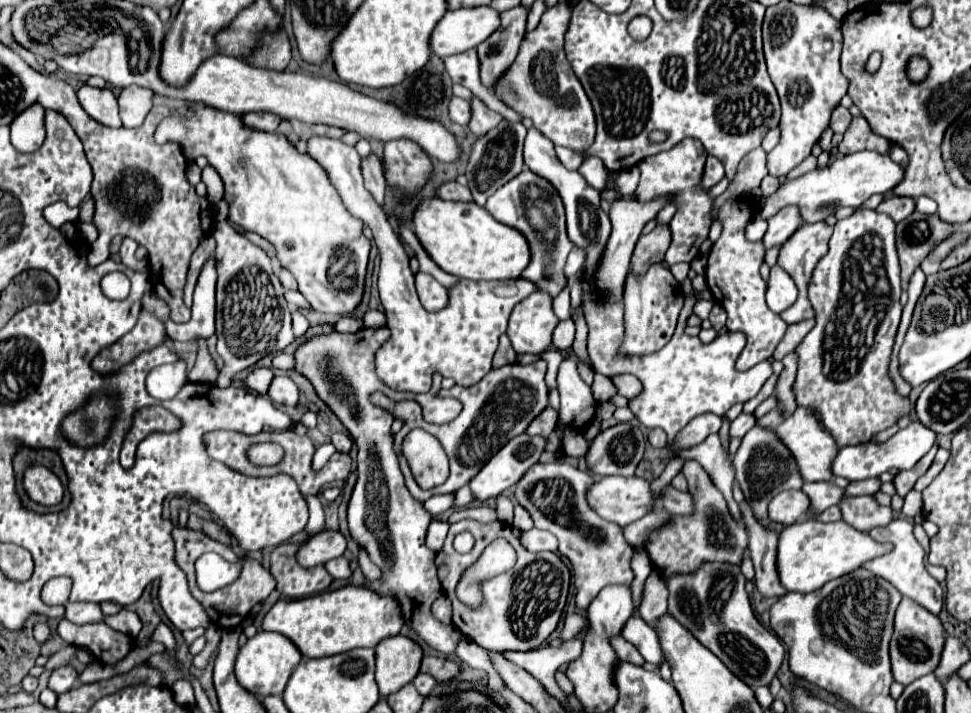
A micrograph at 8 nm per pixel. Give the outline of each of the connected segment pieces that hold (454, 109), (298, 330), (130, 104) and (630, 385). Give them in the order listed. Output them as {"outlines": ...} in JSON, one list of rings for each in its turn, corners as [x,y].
{"outlines":[[[[452,98],[450,100],[450,118],[460,124],[460,126],[468,126],[470,118],[472,118],[472,108],[470,108],[470,102],[462,100],[462,98]]],[[[294,310],[292,312],[292,324],[294,324],[294,334],[296,336],[300,336],[300,334],[304,334],[306,330],[308,330],[308,320],[306,320],[306,316],[300,312],[300,310]]],[[[128,86],[118,96],[120,118],[124,128],[138,128],[152,108],[152,90],[142,86]]],[[[618,374],[618,376],[610,376],[612,384],[616,386],[616,392],[626,396],[626,398],[634,398],[640,394],[642,384],[640,380],[636,380],[632,374]]]]}

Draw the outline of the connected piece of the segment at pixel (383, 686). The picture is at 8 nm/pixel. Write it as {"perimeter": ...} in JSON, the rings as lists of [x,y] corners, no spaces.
{"perimeter":[[[406,636],[384,638],[376,646],[376,682],[380,696],[388,696],[410,684],[420,672],[424,652],[418,642]]]}

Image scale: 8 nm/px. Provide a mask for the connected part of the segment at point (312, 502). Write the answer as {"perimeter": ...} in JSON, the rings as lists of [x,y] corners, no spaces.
{"perimeter":[[[306,496],[306,502],[310,506],[310,520],[308,520],[308,534],[318,534],[324,530],[324,510],[318,496]]]}

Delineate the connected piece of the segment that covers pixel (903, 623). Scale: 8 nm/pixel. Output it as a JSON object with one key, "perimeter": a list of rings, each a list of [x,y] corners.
{"perimeter":[[[902,598],[900,606],[896,610],[894,636],[890,642],[890,660],[892,660],[894,680],[908,686],[916,678],[926,676],[928,672],[934,672],[940,662],[940,654],[944,650],[944,638],[946,638],[946,630],[938,616],[920,608],[910,598]]]}

